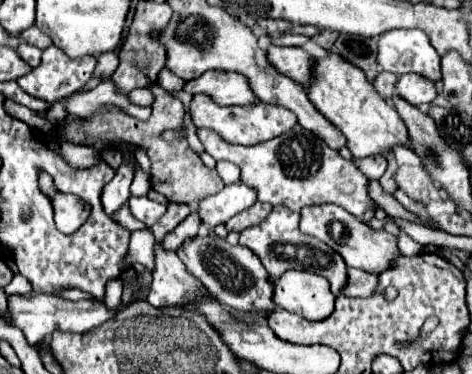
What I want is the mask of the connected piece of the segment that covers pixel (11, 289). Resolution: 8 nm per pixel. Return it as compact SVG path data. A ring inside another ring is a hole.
M16 274L14 280L4 288L4 294L6 296L14 296L14 294L24 294L24 292L30 292L30 282L22 276L22 274Z

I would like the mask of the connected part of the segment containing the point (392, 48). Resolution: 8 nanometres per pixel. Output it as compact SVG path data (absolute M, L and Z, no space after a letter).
M390 30L380 36L378 64L398 76L416 72L432 82L440 82L440 54L422 30Z

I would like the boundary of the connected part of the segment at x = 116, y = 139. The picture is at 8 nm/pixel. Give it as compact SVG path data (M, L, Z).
M152 84L146 86L156 98L154 100L154 112L148 120L138 120L130 114L126 114L120 108L106 106L94 112L92 116L82 118L80 130L88 136L82 144L94 146L96 142L102 142L106 148L116 148L120 144L132 144L142 150L146 150L150 158L150 184L156 192L162 192L170 202L188 204L190 208L198 206L198 200L204 200L204 196L212 196L214 192L222 190L224 184L216 170L210 170L202 164L198 154L188 146L184 138L178 138L174 142L168 142L162 138L166 130L182 130L182 118L184 118L184 106L178 98L174 98L170 92L166 92L162 86Z

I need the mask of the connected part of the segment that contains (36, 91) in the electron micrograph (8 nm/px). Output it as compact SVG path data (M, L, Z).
M50 46L42 52L42 64L20 76L18 84L30 96L54 102L84 86L92 78L94 68L96 58L86 56L82 60L72 60L58 48Z

